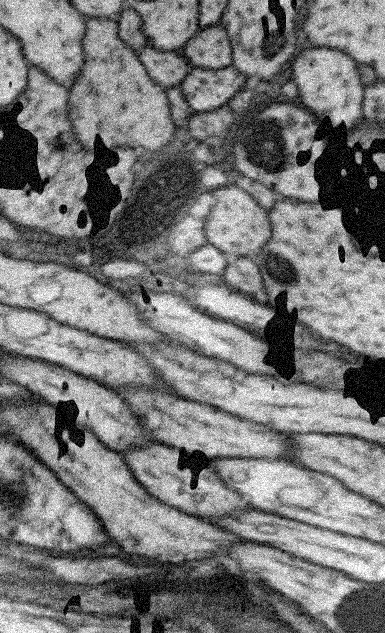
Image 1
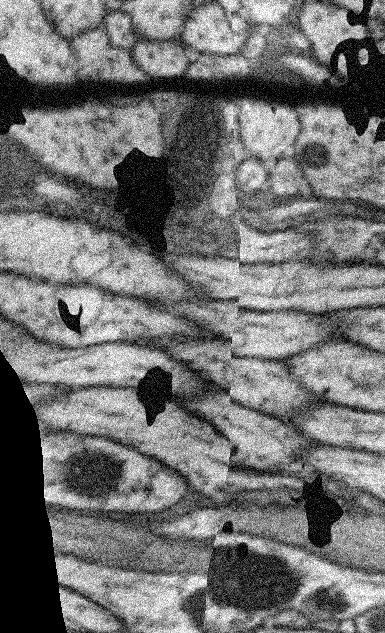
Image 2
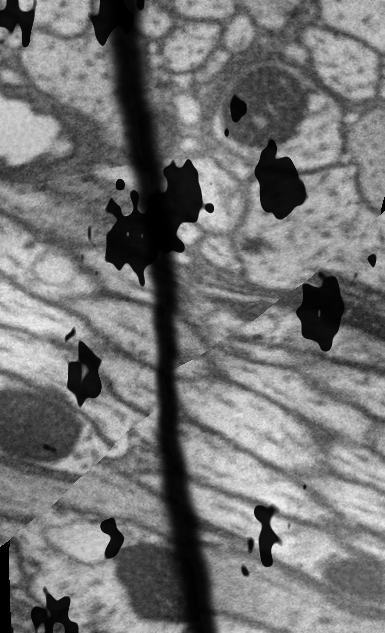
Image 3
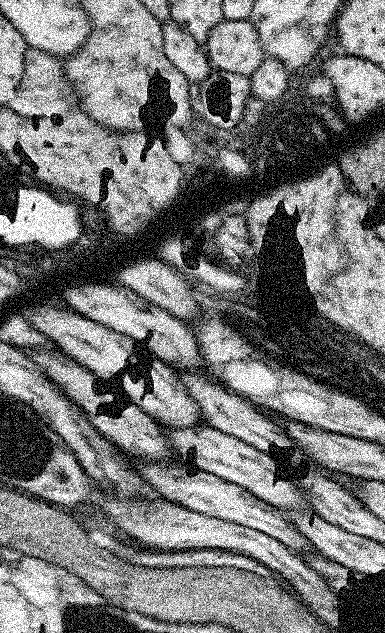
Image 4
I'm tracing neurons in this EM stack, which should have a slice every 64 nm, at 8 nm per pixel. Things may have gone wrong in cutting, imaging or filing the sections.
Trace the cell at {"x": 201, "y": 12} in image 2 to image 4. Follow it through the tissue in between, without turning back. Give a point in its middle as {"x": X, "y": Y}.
{"x": 235, "y": 47}

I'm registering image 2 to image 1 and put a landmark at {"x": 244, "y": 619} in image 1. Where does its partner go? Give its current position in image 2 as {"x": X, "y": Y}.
{"x": 371, "y": 537}

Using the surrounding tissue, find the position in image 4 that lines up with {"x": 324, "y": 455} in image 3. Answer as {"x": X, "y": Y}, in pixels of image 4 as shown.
{"x": 331, "y": 512}

